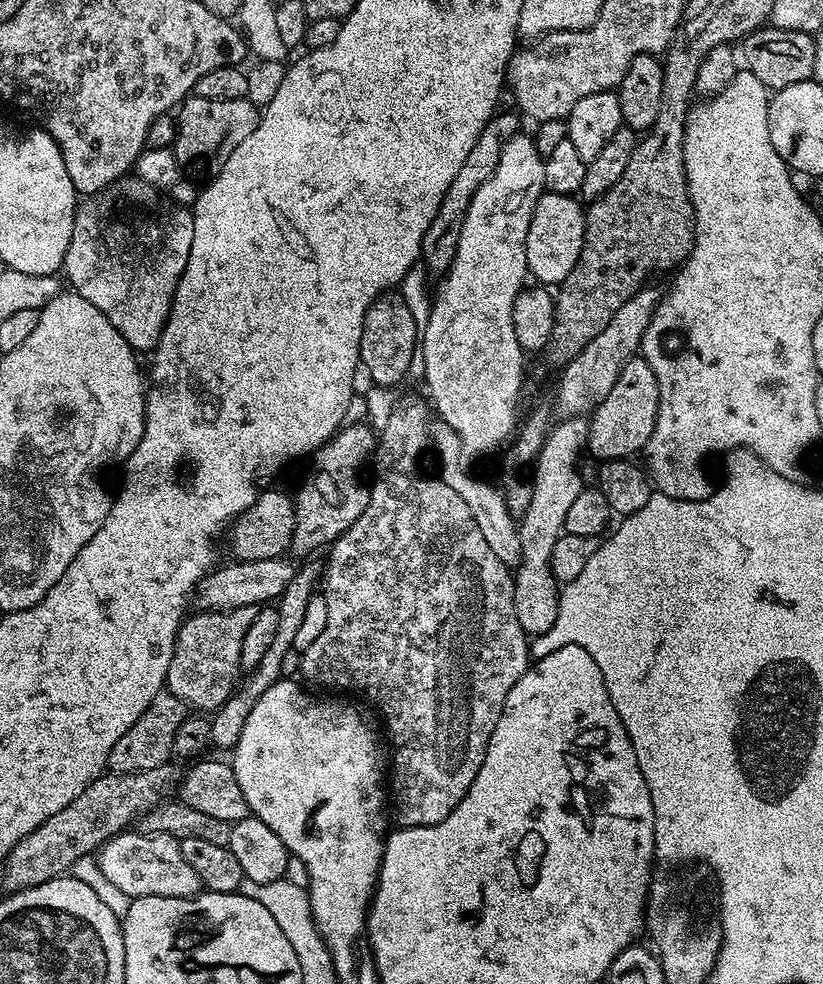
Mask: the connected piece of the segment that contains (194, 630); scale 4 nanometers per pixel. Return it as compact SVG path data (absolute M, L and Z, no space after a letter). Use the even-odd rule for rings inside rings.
M257 605L238 606L237 608L221 608L219 610L200 610L197 616L189 615L181 623L176 635L174 654L170 658L170 670L166 681L167 691L183 702L189 709L200 714L212 714L232 697L242 676L240 659L242 658L242 638L246 638L246 630L250 630L250 622L254 622Z

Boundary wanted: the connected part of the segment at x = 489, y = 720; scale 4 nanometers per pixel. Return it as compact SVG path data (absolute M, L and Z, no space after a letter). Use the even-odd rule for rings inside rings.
M414 396L400 400L392 408L384 429L379 429L376 451L370 468L370 491L366 510L338 537L327 549L328 562L323 565L322 595L326 598L326 627L315 642L310 642L300 653L301 664L299 675L309 685L321 684L324 688L341 688L341 693L357 692L365 696L378 711L384 715L384 724L388 727L388 736L392 739L392 760L390 756L390 804L396 807L396 824L402 828L414 826L434 826L466 798L474 778L478 778L478 770L482 770L482 762L486 758L486 750L490 742L490 734L494 734L494 726L498 726L498 718L502 714L502 706L506 702L506 694L522 678L522 674L530 666L530 640L525 635L514 610L513 573L509 565L503 564L490 550L486 538L482 538L482 530L478 530L478 522L474 522L474 514L466 507L466 502L446 486L439 475L424 469L424 455L430 452L430 428L427 405Z

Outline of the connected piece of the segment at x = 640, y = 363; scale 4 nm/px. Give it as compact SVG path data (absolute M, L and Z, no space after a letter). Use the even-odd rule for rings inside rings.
M637 354L626 362L626 366L620 368L618 382L610 386L610 394L602 398L600 403L595 405L588 421L589 434L587 451L592 451L597 456L597 461L626 460L635 457L635 452L643 453L648 446L649 438L654 434L654 422L658 414L658 378L654 378L654 370L645 362L643 356Z

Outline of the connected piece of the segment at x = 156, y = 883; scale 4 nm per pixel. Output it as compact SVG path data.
M129 830L110 838L98 849L98 863L102 874L130 897L165 896L166 898L186 898L198 896L202 885L194 869L186 866L182 858L180 841L165 832L141 832Z

